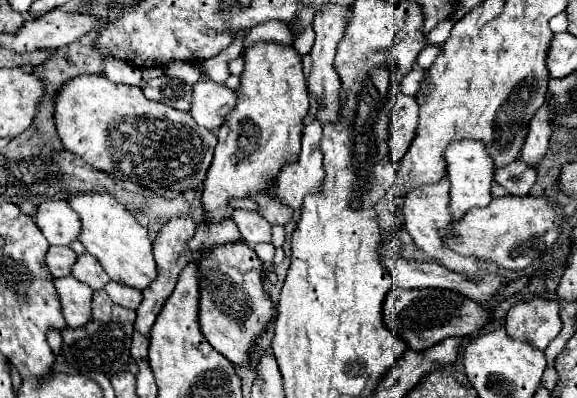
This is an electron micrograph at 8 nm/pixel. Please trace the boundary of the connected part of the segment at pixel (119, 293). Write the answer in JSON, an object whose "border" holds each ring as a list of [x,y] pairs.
{"border":[[[110,281],[104,287],[104,291],[108,293],[108,297],[114,303],[118,303],[118,305],[122,305],[126,309],[138,309],[138,305],[142,301],[142,293],[140,291],[136,291],[134,287],[124,287],[122,283],[116,283],[116,281]]]}

